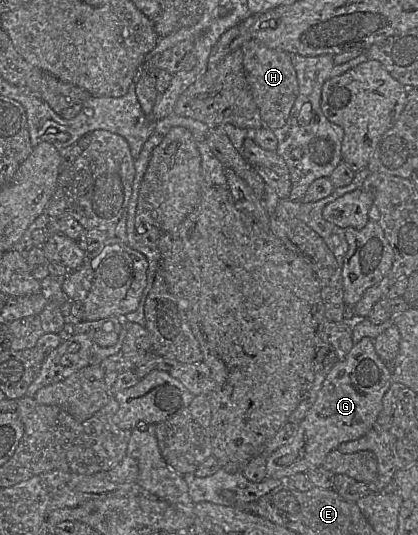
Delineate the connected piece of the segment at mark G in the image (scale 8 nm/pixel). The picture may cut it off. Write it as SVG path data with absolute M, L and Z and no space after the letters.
M364 337L343 360L334 365L323 382L314 405L300 422L293 439L267 458L267 478L286 480L297 474L307 474L321 468L330 452L338 449L343 443L363 437L372 429L383 409L383 398L393 383L391 369L378 356L374 340Z

